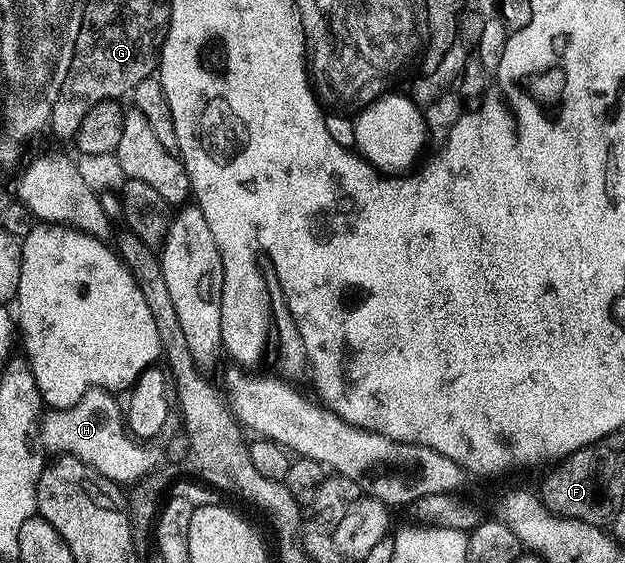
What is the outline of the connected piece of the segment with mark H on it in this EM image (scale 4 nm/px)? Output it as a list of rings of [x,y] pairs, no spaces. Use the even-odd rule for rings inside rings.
[[[90,387],[77,405],[63,411],[48,410],[41,419],[41,439],[55,453],[72,455],[85,461],[94,471],[120,485],[134,485],[160,466],[161,459],[151,447],[134,443],[123,424],[125,411],[112,392],[102,387]],[[48,414],[48,415],[47,415]],[[127,483],[127,484],[126,484]]]

